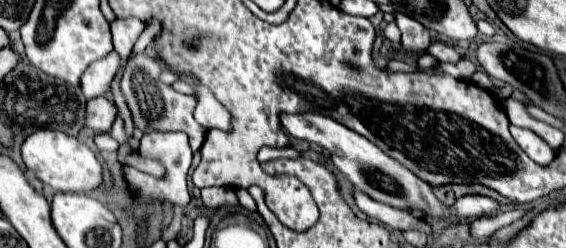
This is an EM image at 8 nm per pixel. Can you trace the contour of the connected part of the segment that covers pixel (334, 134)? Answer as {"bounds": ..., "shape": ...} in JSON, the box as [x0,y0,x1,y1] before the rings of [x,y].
{"bounds":[280,112,498,220],"shape":[[[304,112],[304,114],[282,114],[280,124],[284,130],[288,130],[288,136],[306,140],[310,144],[318,144],[326,150],[330,150],[334,166],[358,188],[360,192],[368,194],[370,198],[384,202],[394,208],[410,208],[410,210],[422,210],[426,216],[440,216],[440,218],[450,218],[450,220],[468,220],[472,216],[482,216],[482,214],[492,214],[496,212],[498,204],[492,198],[486,196],[462,196],[456,200],[452,208],[446,208],[440,204],[440,200],[434,196],[432,188],[422,182],[418,176],[414,176],[408,168],[402,168],[400,162],[392,160],[386,156],[378,146],[368,142],[364,136],[356,134],[354,130],[346,128],[344,124],[318,114],[318,112]]]}

